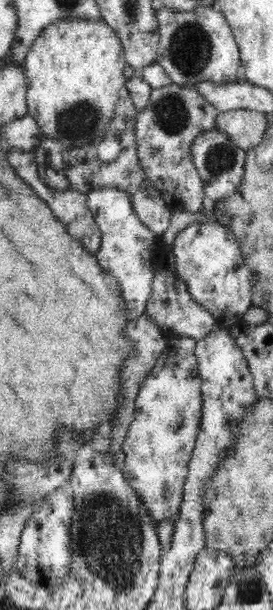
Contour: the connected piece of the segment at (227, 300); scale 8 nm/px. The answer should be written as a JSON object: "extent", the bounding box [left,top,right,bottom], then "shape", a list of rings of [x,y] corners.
{"extent":[172,219,252,329],"shape":[[[216,219],[193,222],[177,233],[172,245],[178,274],[185,280],[195,301],[215,317],[215,328],[229,329],[239,325],[243,315],[252,307],[252,285],[249,269],[242,258],[234,234]]]}

